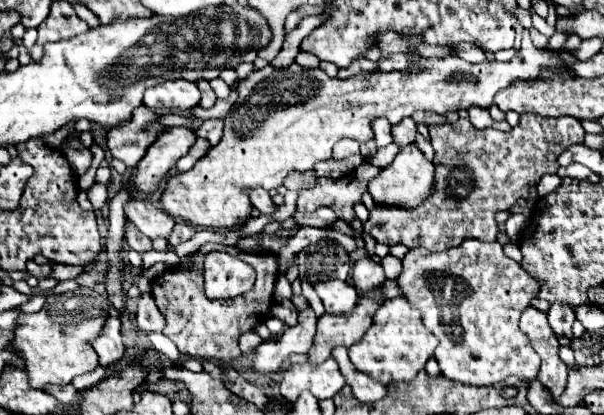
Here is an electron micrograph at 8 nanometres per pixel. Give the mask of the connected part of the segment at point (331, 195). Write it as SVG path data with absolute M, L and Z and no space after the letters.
M360 164L352 174L332 180L332 178L318 178L316 186L310 190L302 190L296 202L300 212L314 212L322 206L332 208L340 220L352 222L354 218L354 204L360 202L362 194L368 190L368 182L380 172L380 168L372 164Z

